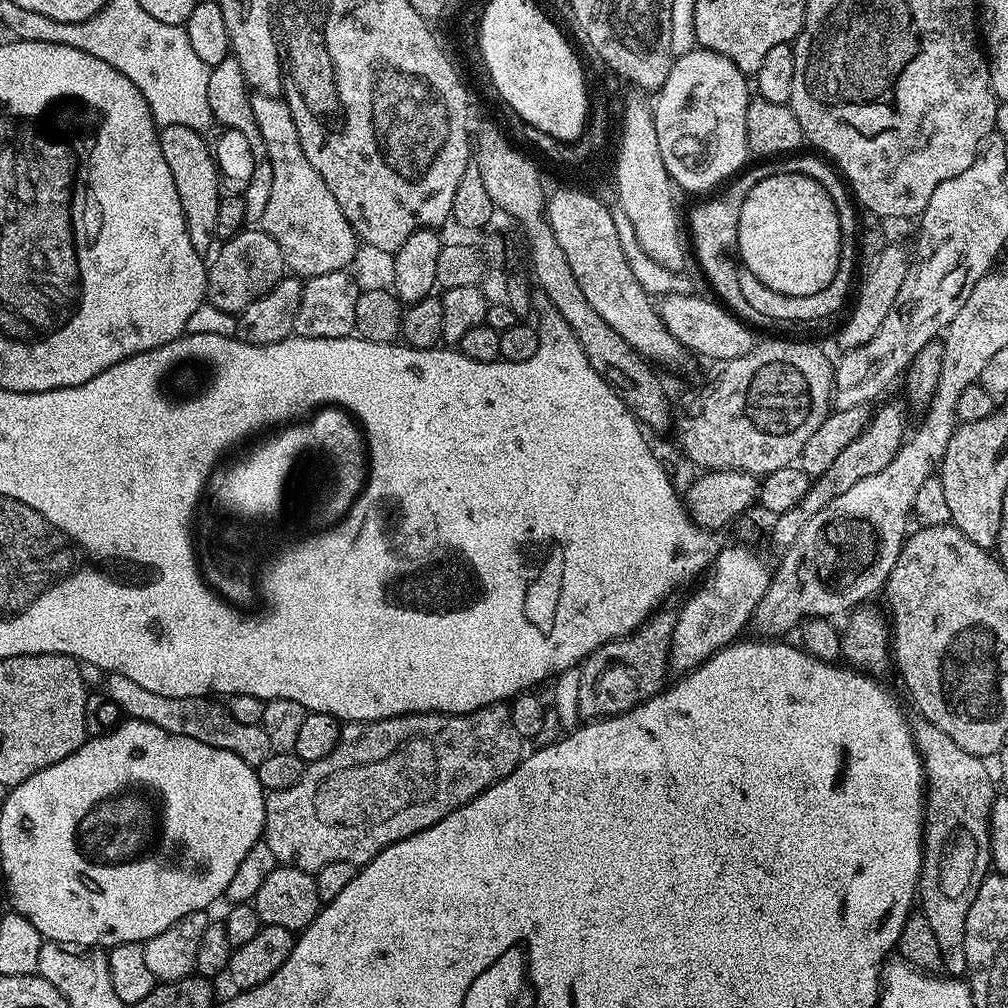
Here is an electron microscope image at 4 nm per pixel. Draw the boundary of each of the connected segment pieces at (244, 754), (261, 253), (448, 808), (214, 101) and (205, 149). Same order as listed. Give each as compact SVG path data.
M107 673L108 688L106 695L118 702L121 713L125 717L150 722L150 726L158 726L170 734L182 734L186 738L198 738L198 742L206 742L206 746L218 746L218 750L230 750L230 754L238 754L242 762L256 769L273 752L270 738L263 724L246 726L246 722L237 722L223 703L207 696L194 698L166 698L166 694L154 694L143 686L138 686L126 674Z
M259 226L245 227L236 236L223 241L219 245L220 253L207 265L208 295L207 303L213 304L220 312L238 314L250 306L262 294L274 290L278 282L286 275L286 265L282 258L282 250L278 250L278 242L270 238Z
M507 703L491 704L485 708L468 712L465 716L452 716L448 712L412 712L408 716L391 716L385 720L353 720L341 727L338 747L330 754L326 754L326 758L307 765L302 778L298 778L298 782L294 782L294 786L265 795L263 843L268 844L270 850L274 850L277 865L297 868L303 872L315 874L318 870L322 870L322 866L330 866L330 862L350 862L357 866L366 865L378 853L386 850L386 846L394 846L394 842L402 842L406 838L442 822L442 818L446 818L446 814L470 803L479 792L484 792L498 781L505 780L520 765L525 748L525 741L520 739L518 730L514 730L514 722L510 722L510 707Z
M229 55L222 62L211 65L210 83L206 85L206 98L210 98L210 110L213 121L224 128L238 130L250 142L250 154L254 154L254 174L250 177L250 186L243 192L246 206L245 221L258 222L262 214L266 214L266 202L270 198L270 158L266 154L266 142L262 142L262 134L258 134L258 126L254 122L252 96L246 78L242 74L242 66L238 66L235 56Z
M166 126L159 129L158 135L162 158L166 158L166 166L170 166L178 199L182 201L182 214L186 218L190 243L194 245L194 250L207 253L207 248L216 240L218 206L222 195L220 171L216 169L216 159L212 157L209 141L204 141L205 137L190 126Z

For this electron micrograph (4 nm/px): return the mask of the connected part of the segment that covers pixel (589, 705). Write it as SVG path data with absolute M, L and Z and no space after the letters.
M657 611L626 638L612 640L584 659L579 669L578 710L581 717L599 720L605 716L621 716L665 687L664 675L670 672L668 651L672 645L677 613L664 611Z

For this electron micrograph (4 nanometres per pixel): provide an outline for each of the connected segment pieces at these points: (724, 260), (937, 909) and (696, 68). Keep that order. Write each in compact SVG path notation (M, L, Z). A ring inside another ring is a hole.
M792 154L787 158L777 159L775 162L757 164L760 164L757 168L749 167L741 171L727 186L701 199L704 201L694 205L689 210L688 216L686 212L686 232L690 237L690 248L691 251L692 248L696 251L696 260L700 263L700 268L704 271L709 286L717 292L715 295L741 318L747 317L750 312L746 306L746 298L742 298L742 290L738 288L738 274L742 271L742 261L739 257L740 247L738 246L738 218L742 215L742 202L746 202L750 190L754 190L754 186L758 186L762 178L770 178L774 174L796 172L796 164L800 164L800 154ZM690 235L692 235L692 240Z
M920 718L911 725L912 737L924 767L924 865L920 871L918 889L918 908L924 913L926 922L934 929L934 938L938 941L938 950L944 958L943 971L957 978L967 973L966 954L966 914L970 914L970 906L982 886L982 882L990 875L992 847L988 833L988 819L992 813L992 801L998 792L994 787L994 776L988 773L983 759L974 754L966 754L950 734L942 734L938 726L929 720Z
M697 46L690 54L682 54L673 59L666 82L655 93L654 115L658 130L658 150L662 150L662 162L666 162L668 177L677 189L704 192L700 194L711 193L717 186L731 181L749 163L747 160L750 160L750 153L746 138L749 99L749 77L738 70L738 66L730 62L730 58Z

